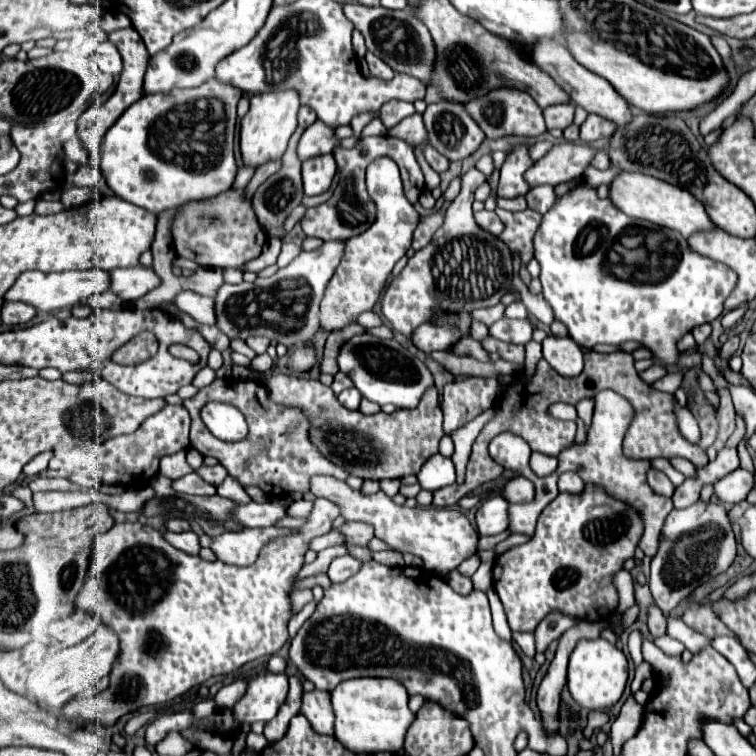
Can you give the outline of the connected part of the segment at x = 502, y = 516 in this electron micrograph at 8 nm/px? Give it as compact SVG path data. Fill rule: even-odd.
M502 496L484 500L476 512L476 528L480 536L496 536L508 528L508 504Z

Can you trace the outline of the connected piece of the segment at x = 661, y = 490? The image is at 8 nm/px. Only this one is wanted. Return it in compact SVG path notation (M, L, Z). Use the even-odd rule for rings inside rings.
M653 468L650 469L647 474L647 482L657 494L671 497L674 493L674 485L669 480L669 478L661 471Z

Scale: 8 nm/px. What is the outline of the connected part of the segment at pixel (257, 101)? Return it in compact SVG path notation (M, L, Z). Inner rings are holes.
M282 90L282 92L266 92L256 94L250 98L250 110L240 120L240 152L244 166L258 168L266 162L280 160L286 152L288 140L296 130L296 114L300 102L296 90Z

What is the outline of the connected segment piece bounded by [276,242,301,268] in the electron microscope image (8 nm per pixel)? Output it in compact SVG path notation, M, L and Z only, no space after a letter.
M283 243L277 259L277 266L279 268L286 267L300 252L301 249L294 243Z

